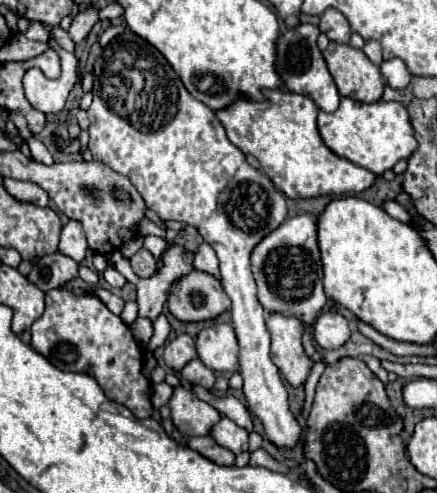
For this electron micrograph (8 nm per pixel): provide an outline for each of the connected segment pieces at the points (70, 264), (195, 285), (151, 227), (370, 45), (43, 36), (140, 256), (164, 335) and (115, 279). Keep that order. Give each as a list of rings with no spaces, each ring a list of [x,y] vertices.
[[[58,251],[52,255],[40,257],[32,265],[32,271],[28,273],[28,281],[32,281],[44,293],[66,285],[74,277],[78,277],[78,263]]]
[[[192,269],[172,285],[168,309],[178,321],[198,323],[228,311],[230,299],[214,275]]]
[[[142,219],[139,223],[138,233],[141,235],[141,232],[152,234],[158,237],[165,238],[165,230],[157,226],[154,222],[149,221],[149,219]]]
[[[374,39],[366,41],[366,45],[362,47],[362,51],[366,53],[366,57],[368,57],[374,65],[380,65],[380,63],[382,63],[382,47],[378,45],[378,41],[374,41]]]
[[[30,21],[30,25],[28,25],[28,29],[26,29],[24,35],[28,39],[32,39],[32,41],[42,41],[42,43],[50,41],[50,31],[44,29],[44,25],[38,23],[38,21]]]
[[[142,247],[138,253],[132,255],[130,265],[132,265],[134,273],[136,273],[138,277],[142,277],[142,279],[152,277],[154,271],[156,271],[156,259],[154,259],[154,255],[152,255],[148,249],[144,249],[144,247]]]
[[[162,315],[162,317],[158,317],[158,321],[154,321],[154,335],[152,335],[152,339],[148,341],[146,349],[148,349],[148,351],[156,351],[158,347],[162,347],[162,345],[166,343],[166,339],[168,339],[168,333],[170,333],[170,323],[168,323],[166,317]]]
[[[108,263],[108,267],[104,269],[104,279],[106,279],[112,287],[124,287],[124,283],[126,283],[126,279],[122,277],[122,273],[118,273],[112,263]]]

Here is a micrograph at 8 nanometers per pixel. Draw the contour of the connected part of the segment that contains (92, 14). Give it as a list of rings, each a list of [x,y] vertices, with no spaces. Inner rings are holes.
[[[94,5],[86,7],[84,11],[80,11],[80,13],[74,17],[72,27],[68,29],[70,39],[72,39],[74,43],[80,43],[82,39],[86,39],[86,35],[92,31],[92,27],[94,27],[96,21],[98,21],[98,9],[96,9]]]

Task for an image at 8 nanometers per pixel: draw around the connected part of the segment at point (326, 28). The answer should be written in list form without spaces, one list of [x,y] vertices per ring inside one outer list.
[[[326,9],[320,17],[320,31],[328,35],[330,41],[336,41],[336,43],[348,43],[350,39],[350,23],[348,19],[338,11],[338,9]]]

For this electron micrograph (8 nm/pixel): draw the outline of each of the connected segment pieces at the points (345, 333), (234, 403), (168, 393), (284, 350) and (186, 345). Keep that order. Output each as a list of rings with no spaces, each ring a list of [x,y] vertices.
[[[330,311],[320,313],[314,323],[314,339],[322,349],[342,347],[350,339],[348,321],[338,313],[330,313]]]
[[[194,387],[194,393],[196,393],[202,401],[214,405],[222,415],[226,415],[228,419],[232,419],[238,427],[246,429],[248,433],[254,431],[254,427],[252,427],[252,417],[250,417],[250,413],[248,413],[248,409],[246,409],[236,397],[232,397],[232,395],[216,397],[216,395],[212,395],[210,391],[206,391],[206,389],[202,389],[202,387]]]
[[[158,383],[158,385],[154,385],[152,387],[152,405],[158,409],[158,407],[162,407],[162,405],[166,405],[168,401],[170,401],[170,397],[172,397],[172,387],[168,385],[168,383]]]
[[[270,313],[266,317],[266,327],[272,337],[270,357],[274,365],[280,369],[280,373],[290,385],[302,385],[314,365],[302,349],[304,323],[296,315]]]
[[[178,335],[164,349],[164,363],[174,371],[180,371],[192,359],[196,359],[196,347],[190,335]]]

